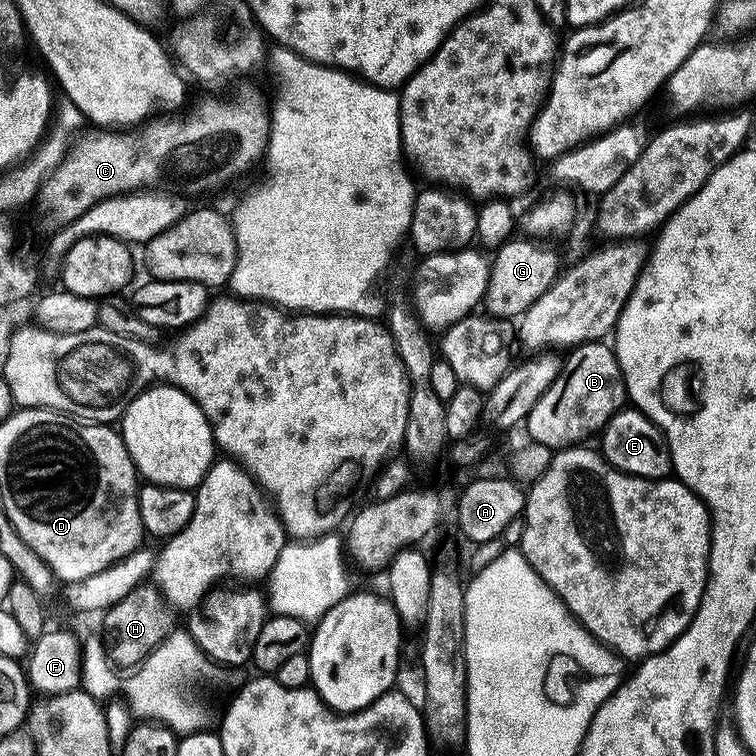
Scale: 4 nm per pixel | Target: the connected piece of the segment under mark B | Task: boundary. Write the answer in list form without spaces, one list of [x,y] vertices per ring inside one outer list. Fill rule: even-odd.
[[[593,342],[593,343],[581,343],[575,345],[567,354],[566,359],[563,361],[560,372],[554,378],[554,382],[550,387],[545,388],[543,392],[535,397],[534,403],[529,407],[526,413],[526,425],[528,424],[528,432],[533,441],[540,443],[542,446],[546,446],[551,450],[563,450],[565,448],[571,448],[573,446],[579,445],[581,442],[587,441],[584,440],[587,436],[595,437],[597,433],[604,429],[608,424],[608,419],[613,416],[615,412],[621,411],[626,404],[626,393],[624,391],[624,375],[620,373],[620,363],[616,357],[615,351],[611,347],[606,346],[607,343],[604,342]]]

